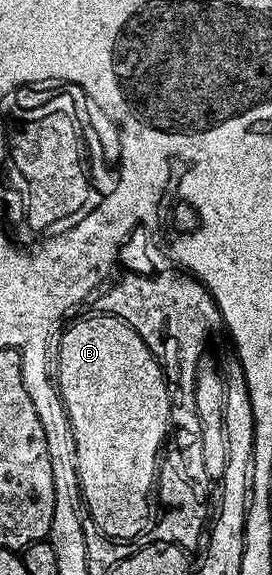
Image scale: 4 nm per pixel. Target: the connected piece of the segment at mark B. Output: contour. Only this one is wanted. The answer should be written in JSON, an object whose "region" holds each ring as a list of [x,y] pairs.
{"region":[[[96,313],[93,316],[72,324],[63,333],[58,347],[58,361],[55,360],[54,363],[54,382],[70,421],[73,437],[72,449],[76,457],[76,482],[79,494],[82,496],[83,506],[84,503],[88,506],[89,516],[87,515],[87,518],[90,520],[91,526],[98,528],[108,539],[136,541],[148,523],[148,514],[152,511],[152,503],[154,507],[154,488],[158,483],[158,464],[162,458],[162,448],[165,446],[166,436],[170,431],[172,402],[168,396],[168,382],[164,380],[164,374],[158,365],[158,361],[150,353],[149,347],[142,341],[142,337],[134,331],[133,327],[124,319],[115,318],[113,315]]]}

